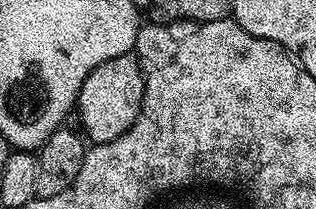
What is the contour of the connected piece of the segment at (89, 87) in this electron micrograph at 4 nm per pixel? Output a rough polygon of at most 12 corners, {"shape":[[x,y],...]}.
{"shape":[[136,54],[83,81],[76,110],[90,144],[115,141],[141,116]]}

